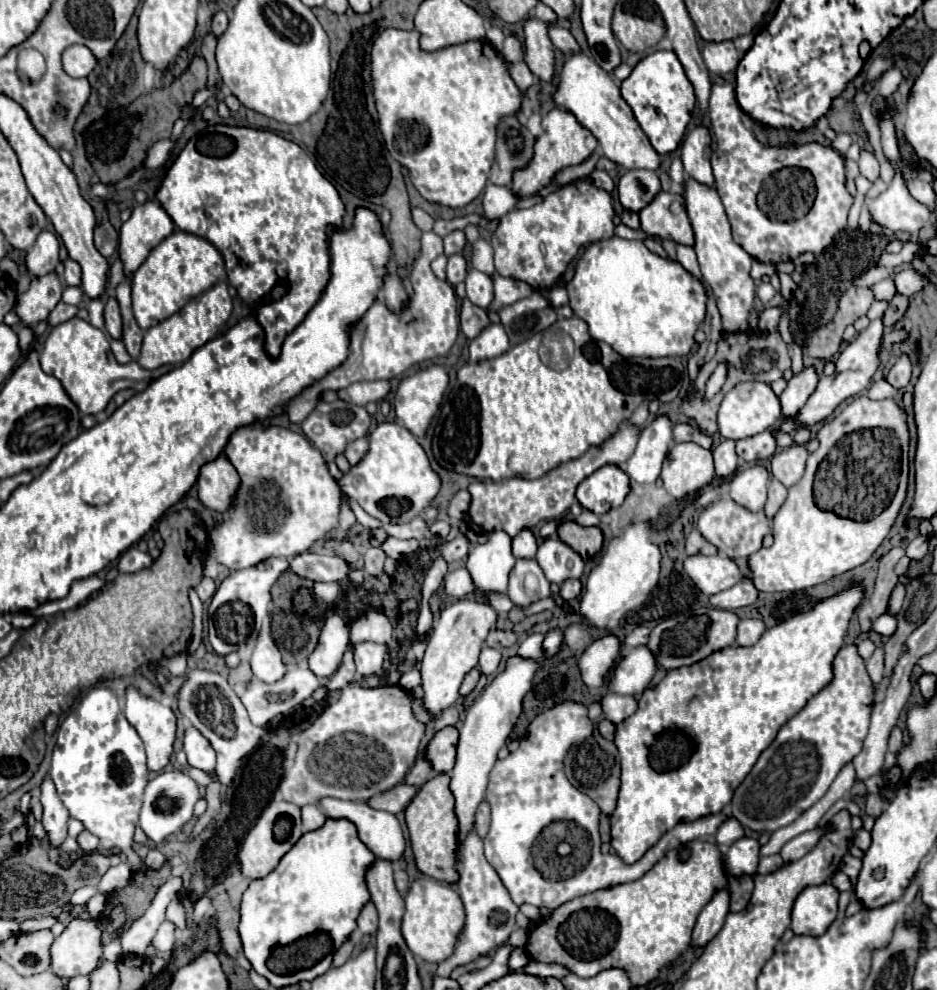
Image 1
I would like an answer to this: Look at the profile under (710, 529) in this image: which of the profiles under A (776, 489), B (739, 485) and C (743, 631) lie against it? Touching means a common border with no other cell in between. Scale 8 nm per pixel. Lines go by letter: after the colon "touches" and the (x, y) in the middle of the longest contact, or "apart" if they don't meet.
A: touches (767, 515)
B: touches (742, 505)
C: apart

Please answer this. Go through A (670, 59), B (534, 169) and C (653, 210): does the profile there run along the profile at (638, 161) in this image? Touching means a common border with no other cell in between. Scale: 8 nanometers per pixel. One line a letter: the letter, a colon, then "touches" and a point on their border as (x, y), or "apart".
A: touches (638, 122)
B: touches (580, 124)
C: apart

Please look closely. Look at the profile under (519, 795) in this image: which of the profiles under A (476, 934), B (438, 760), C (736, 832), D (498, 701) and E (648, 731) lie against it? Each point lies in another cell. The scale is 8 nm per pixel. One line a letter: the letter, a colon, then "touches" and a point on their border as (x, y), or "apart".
A: touches (498, 875)
B: apart
C: touches (718, 827)
D: touches (487, 778)
E: touches (662, 836)

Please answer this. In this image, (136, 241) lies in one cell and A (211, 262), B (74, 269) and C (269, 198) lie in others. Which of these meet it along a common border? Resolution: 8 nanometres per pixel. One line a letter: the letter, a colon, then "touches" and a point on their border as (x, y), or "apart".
A: touches (150, 251)
B: apart
C: touches (166, 212)

